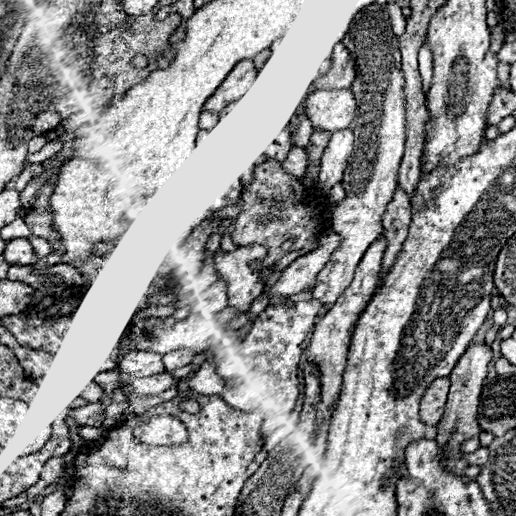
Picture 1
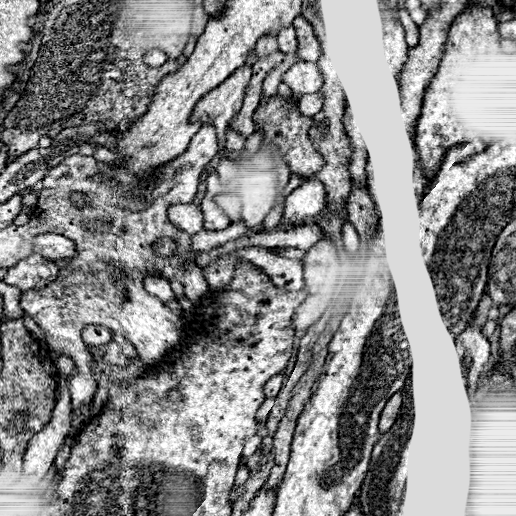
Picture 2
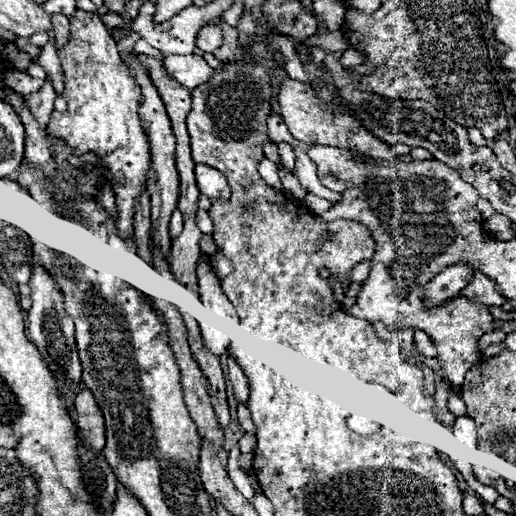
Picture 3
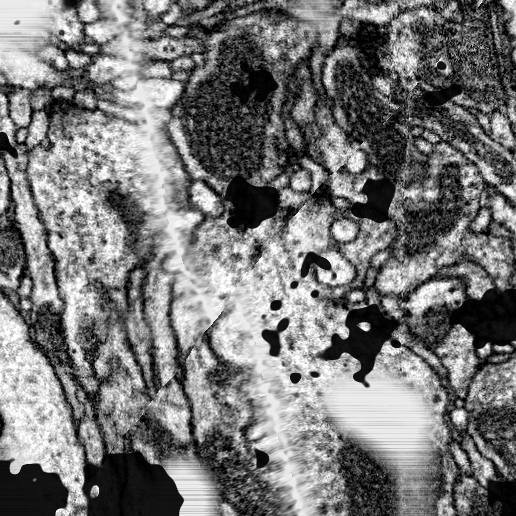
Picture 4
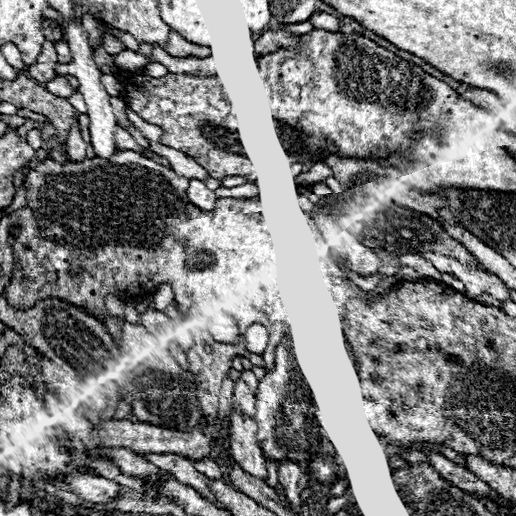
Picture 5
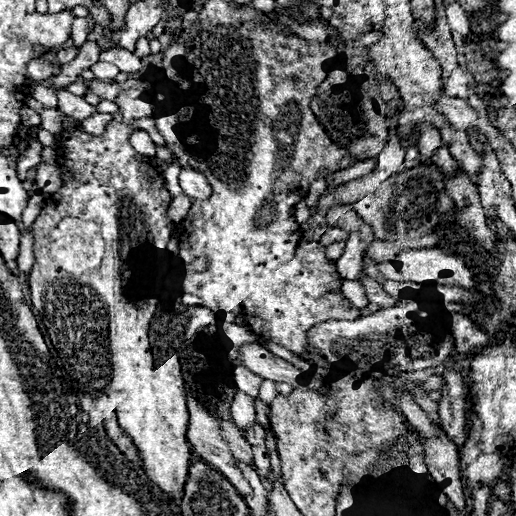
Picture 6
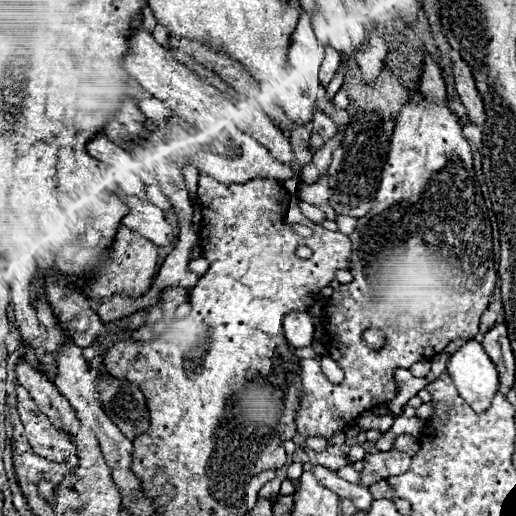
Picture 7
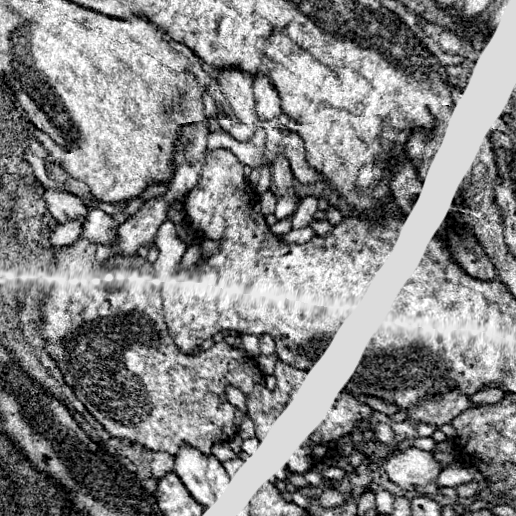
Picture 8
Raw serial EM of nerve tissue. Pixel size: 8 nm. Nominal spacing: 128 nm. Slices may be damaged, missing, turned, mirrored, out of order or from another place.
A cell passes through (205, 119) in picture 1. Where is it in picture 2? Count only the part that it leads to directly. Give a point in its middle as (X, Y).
(112, 239)

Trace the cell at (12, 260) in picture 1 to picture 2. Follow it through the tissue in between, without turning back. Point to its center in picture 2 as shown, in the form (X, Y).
(54, 246)

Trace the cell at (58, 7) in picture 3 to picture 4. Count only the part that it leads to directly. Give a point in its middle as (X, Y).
(50, 54)

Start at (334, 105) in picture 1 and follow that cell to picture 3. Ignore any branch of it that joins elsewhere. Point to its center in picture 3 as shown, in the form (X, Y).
(191, 72)

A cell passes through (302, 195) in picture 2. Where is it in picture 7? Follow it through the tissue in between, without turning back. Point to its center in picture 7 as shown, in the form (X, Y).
(298, 326)

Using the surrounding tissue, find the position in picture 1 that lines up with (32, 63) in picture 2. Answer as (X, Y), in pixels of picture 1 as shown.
(18, 43)

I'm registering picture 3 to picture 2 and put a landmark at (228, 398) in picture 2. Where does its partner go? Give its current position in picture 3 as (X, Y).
(281, 416)

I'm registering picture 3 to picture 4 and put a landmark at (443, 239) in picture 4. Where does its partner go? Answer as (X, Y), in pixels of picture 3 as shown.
(440, 246)

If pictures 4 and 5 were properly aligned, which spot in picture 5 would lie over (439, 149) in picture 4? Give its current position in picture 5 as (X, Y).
(140, 427)

